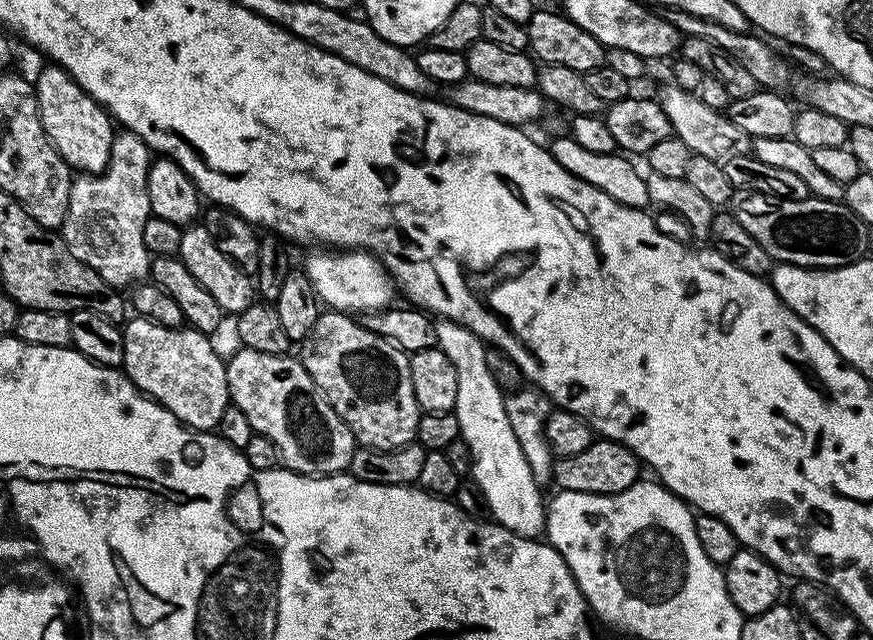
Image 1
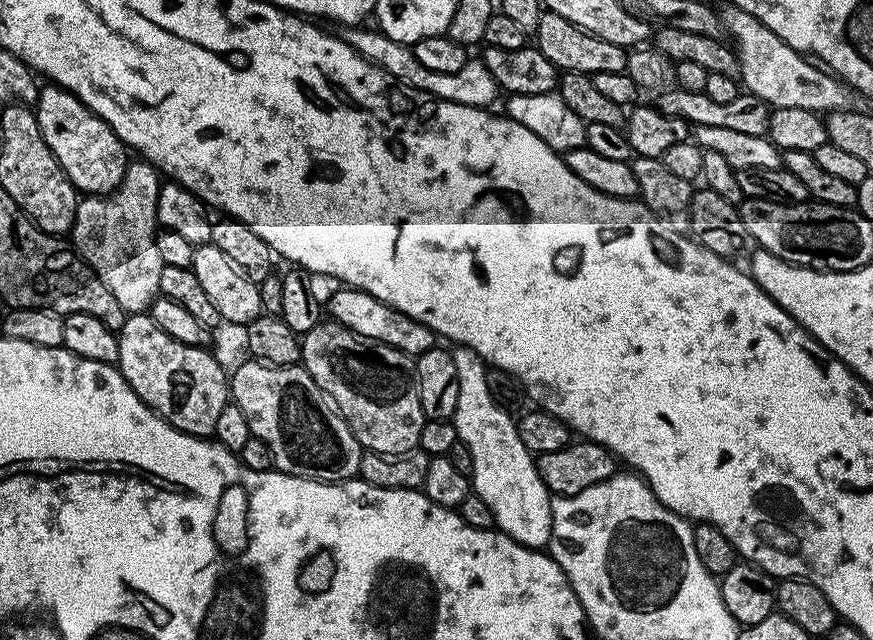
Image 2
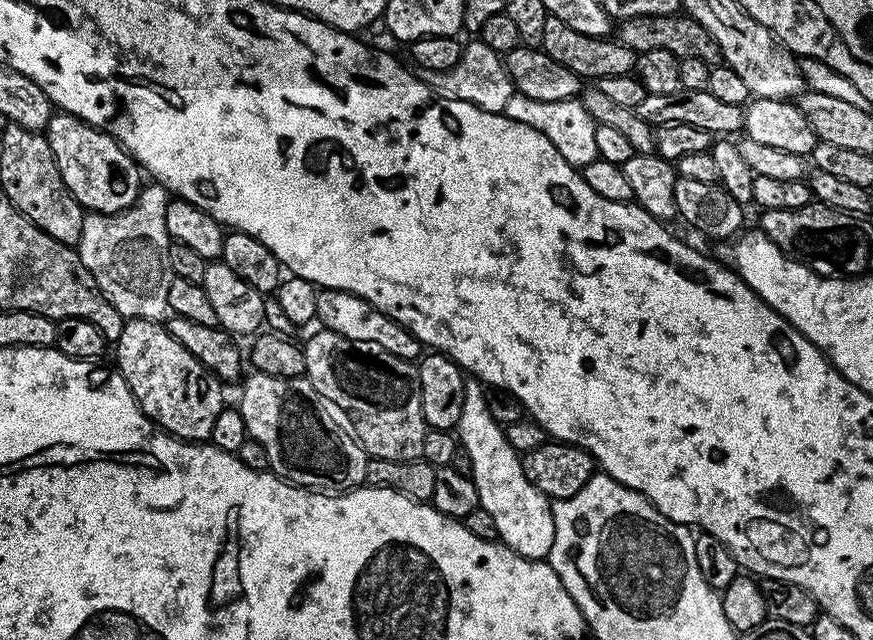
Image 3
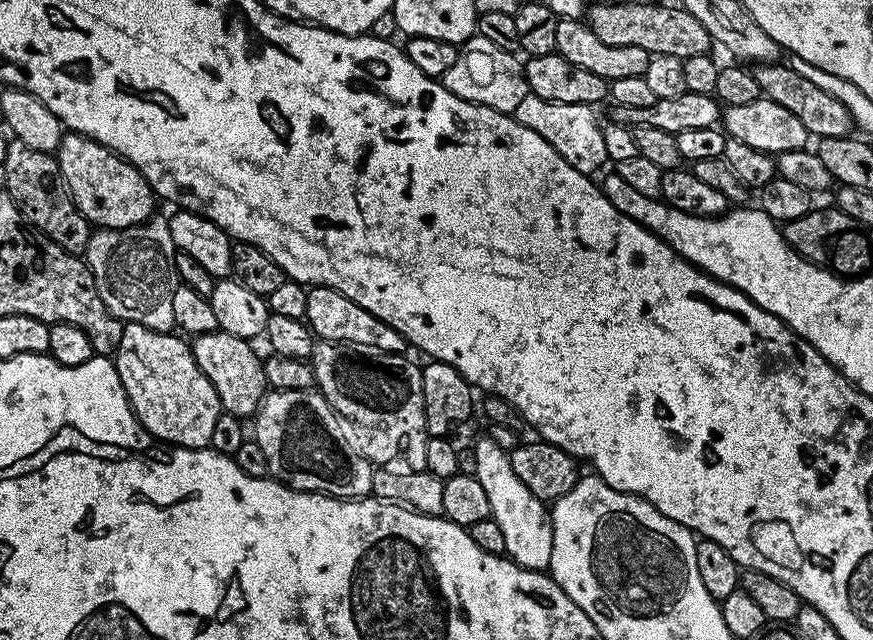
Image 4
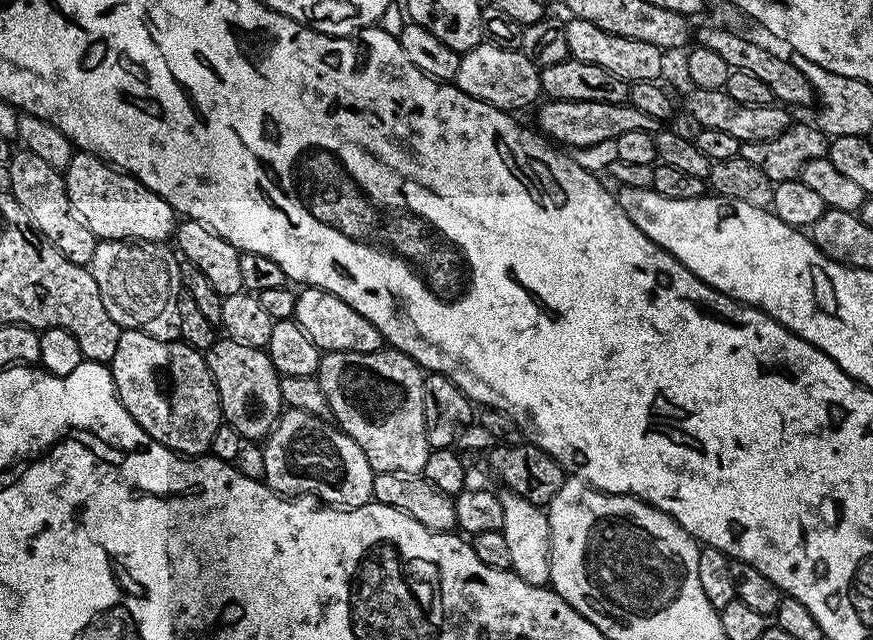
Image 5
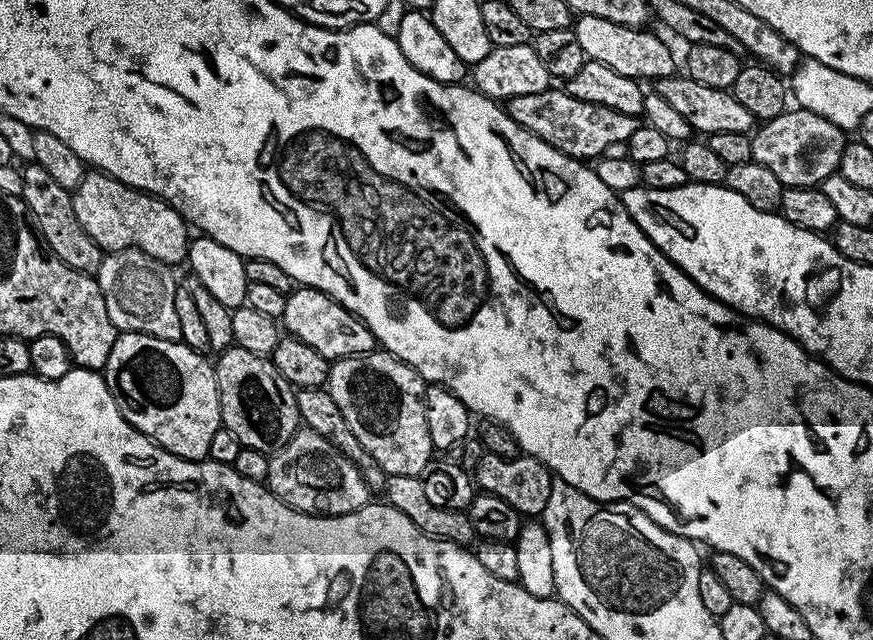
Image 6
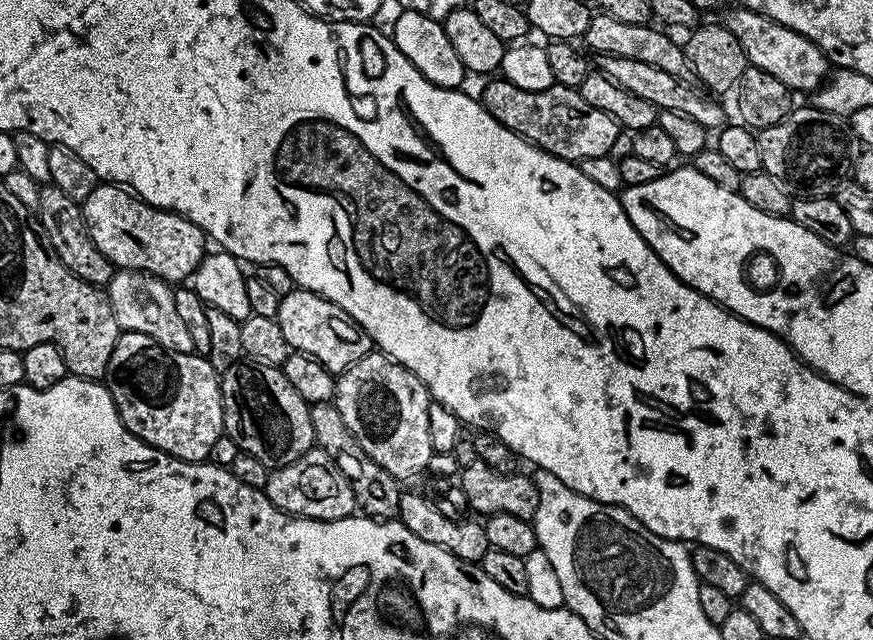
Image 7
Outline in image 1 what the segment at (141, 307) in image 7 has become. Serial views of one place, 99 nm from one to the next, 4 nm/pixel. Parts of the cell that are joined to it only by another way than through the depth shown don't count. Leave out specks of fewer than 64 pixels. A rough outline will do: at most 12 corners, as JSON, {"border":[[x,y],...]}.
{"border":[[113,135],[77,175],[62,229],[117,290],[147,281],[148,144]]}

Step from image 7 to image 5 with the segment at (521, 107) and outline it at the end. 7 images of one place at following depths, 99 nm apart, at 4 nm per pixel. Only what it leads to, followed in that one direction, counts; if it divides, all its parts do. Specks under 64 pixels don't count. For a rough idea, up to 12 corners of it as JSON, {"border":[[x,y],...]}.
{"border":[[545,99],[535,127],[568,150],[658,121],[627,102]]}

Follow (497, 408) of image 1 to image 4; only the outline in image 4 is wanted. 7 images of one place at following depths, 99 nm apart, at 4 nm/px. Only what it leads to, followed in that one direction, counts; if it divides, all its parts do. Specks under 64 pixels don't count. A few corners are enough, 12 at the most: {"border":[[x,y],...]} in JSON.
{"border":[[496,440],[474,444],[478,482],[502,526],[506,553],[548,568],[552,522],[545,501],[514,474]]}

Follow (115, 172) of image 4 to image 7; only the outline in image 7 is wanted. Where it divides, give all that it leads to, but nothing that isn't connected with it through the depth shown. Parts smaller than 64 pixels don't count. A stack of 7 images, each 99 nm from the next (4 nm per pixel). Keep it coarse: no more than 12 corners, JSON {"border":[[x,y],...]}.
{"border":[[100,182],[82,202],[117,269],[176,286],[206,255],[194,222]]}

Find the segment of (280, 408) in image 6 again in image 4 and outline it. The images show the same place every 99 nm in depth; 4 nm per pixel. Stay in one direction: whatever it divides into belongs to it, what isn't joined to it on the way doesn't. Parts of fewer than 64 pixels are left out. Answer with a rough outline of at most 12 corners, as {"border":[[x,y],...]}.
{"border":[[217,330],[190,347],[221,409],[255,417],[268,383],[253,345]]}

